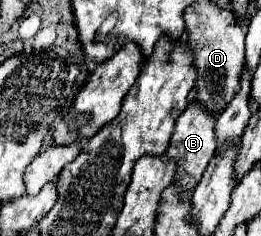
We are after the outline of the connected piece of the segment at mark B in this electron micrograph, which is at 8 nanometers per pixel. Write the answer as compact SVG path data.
M191 102L187 106L187 110L177 118L175 122L175 132L171 136L171 144L167 148L167 158L175 158L179 168L175 174L175 184L179 184L179 188L195 188L209 164L209 160L215 154L215 122L217 116L207 114L207 110L203 110L197 102Z

